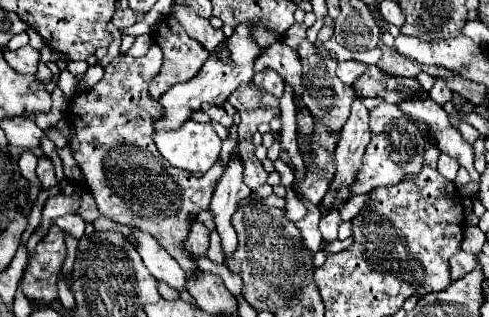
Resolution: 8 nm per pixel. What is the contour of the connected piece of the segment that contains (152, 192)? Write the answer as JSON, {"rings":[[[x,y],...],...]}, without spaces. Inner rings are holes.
{"rings":[[[152,45],[148,55],[138,59],[130,55],[118,55],[112,59],[104,67],[104,77],[94,87],[90,91],[78,91],[70,101],[68,117],[74,123],[70,149],[86,177],[86,185],[90,187],[100,213],[122,225],[136,225],[154,235],[180,263],[186,275],[192,275],[196,263],[182,247],[192,225],[190,215],[208,209],[212,191],[226,167],[222,159],[218,159],[208,173],[196,179],[184,169],[178,169],[176,175],[176,169],[160,155],[152,135],[153,121],[163,115],[163,107],[150,99],[148,87],[161,67],[162,51],[158,45]]]}

